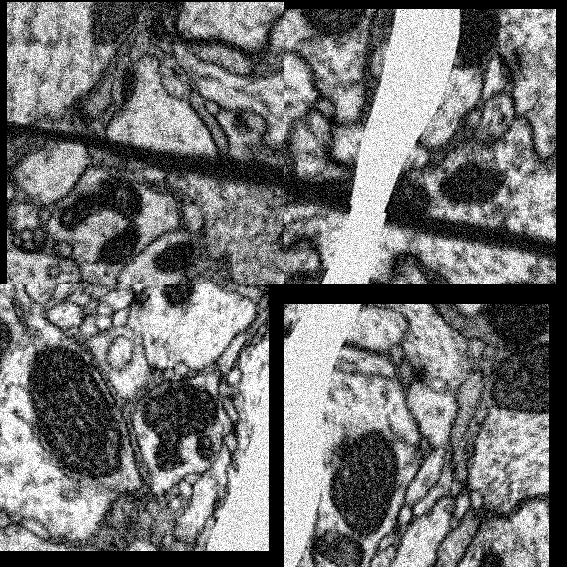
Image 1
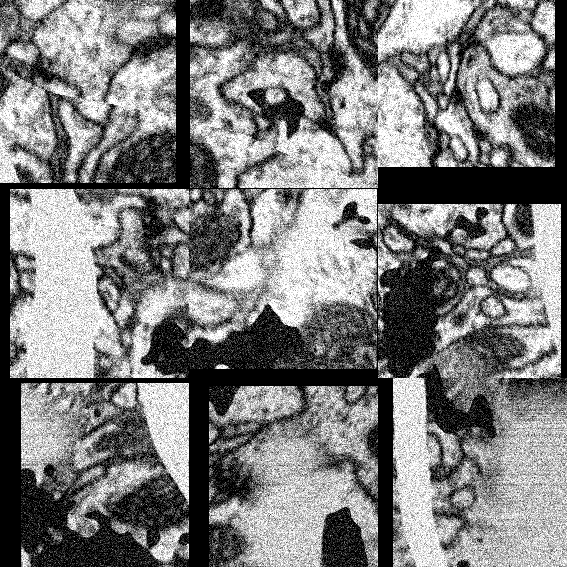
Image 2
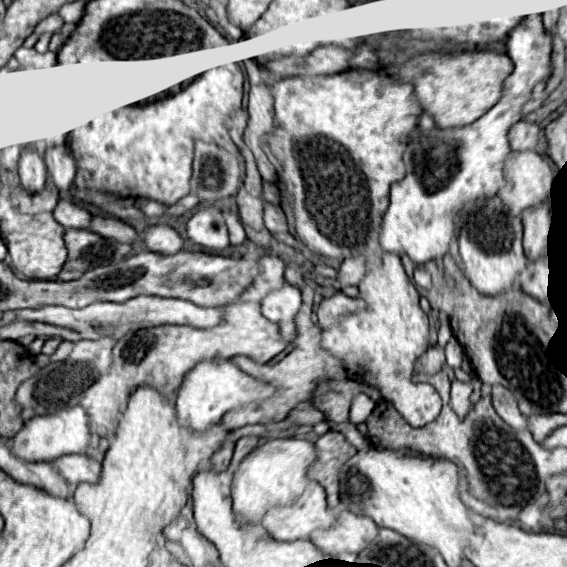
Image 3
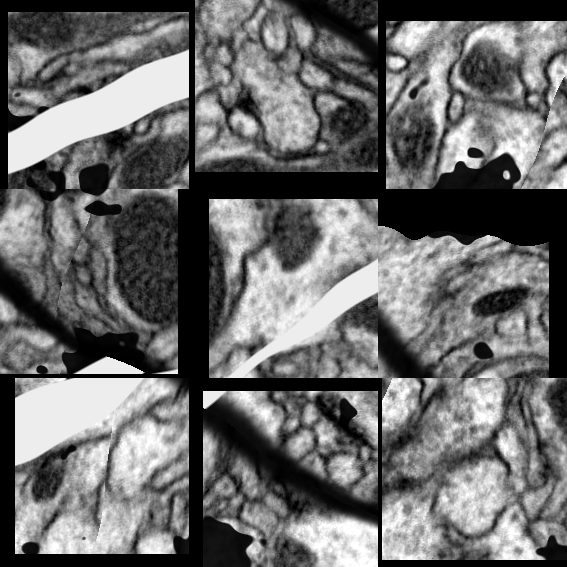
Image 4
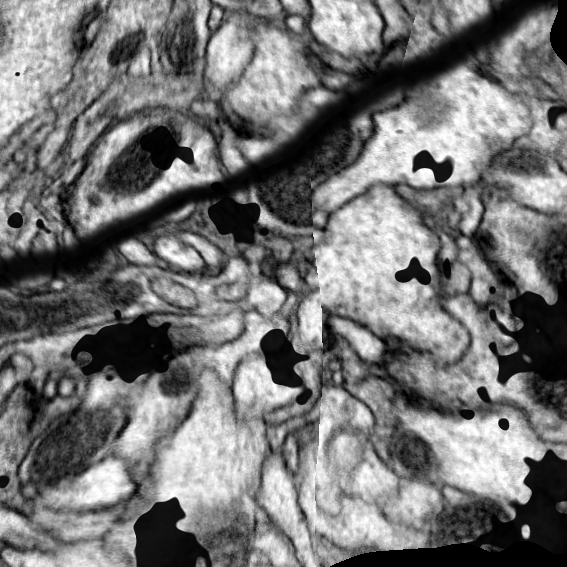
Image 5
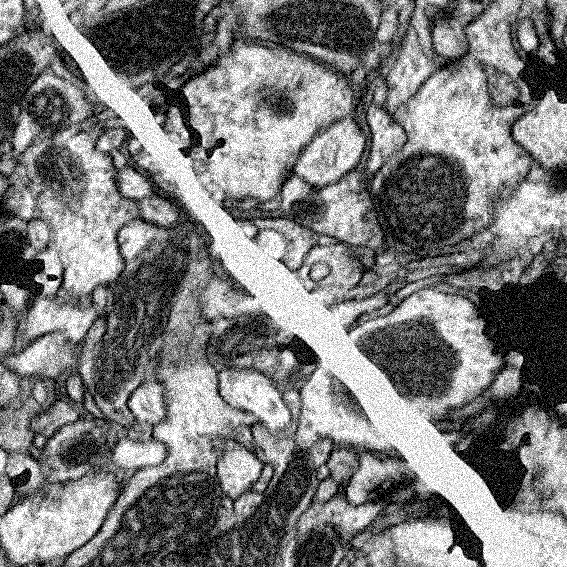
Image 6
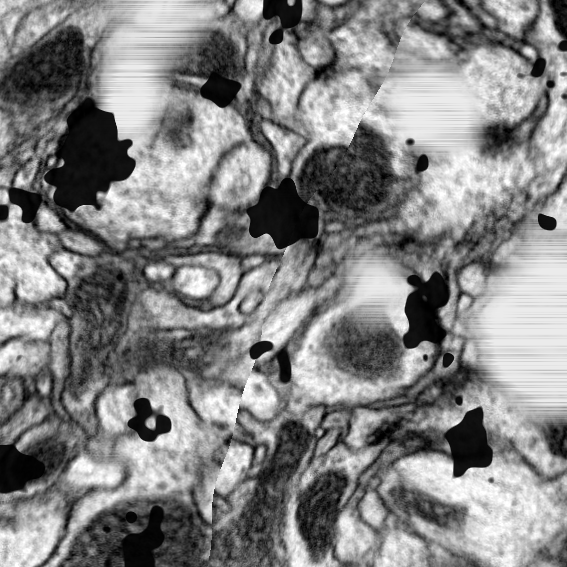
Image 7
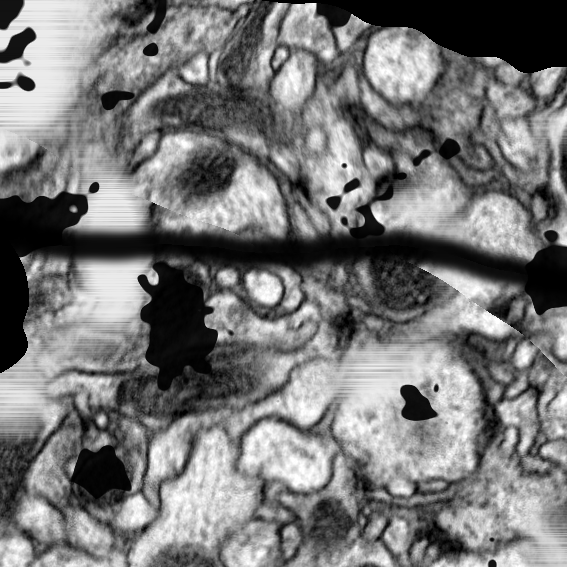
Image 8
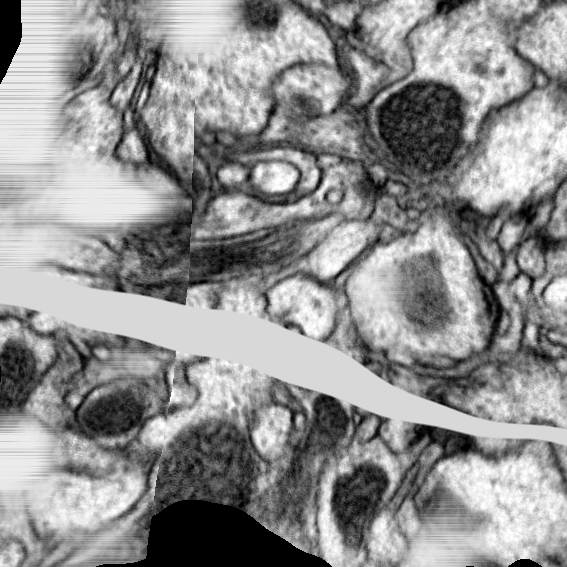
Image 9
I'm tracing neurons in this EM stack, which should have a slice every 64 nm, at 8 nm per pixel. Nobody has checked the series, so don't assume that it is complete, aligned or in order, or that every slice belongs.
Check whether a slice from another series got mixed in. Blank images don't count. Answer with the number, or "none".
1

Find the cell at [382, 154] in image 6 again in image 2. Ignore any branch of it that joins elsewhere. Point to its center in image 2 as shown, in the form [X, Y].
[83, 136]

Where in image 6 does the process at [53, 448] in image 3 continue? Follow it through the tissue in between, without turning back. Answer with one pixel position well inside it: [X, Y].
[132, 454]

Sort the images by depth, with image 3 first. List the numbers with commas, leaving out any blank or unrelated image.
3, 4, 5, 2, 8, 9, 7, 6

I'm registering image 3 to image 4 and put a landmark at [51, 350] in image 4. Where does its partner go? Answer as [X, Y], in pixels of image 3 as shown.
[214, 277]

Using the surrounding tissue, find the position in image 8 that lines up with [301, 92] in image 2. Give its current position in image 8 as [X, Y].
[512, 235]

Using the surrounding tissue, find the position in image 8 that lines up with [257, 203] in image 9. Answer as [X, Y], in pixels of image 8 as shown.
[243, 308]

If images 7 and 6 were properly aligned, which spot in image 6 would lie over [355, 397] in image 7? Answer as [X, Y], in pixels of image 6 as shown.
[361, 438]

